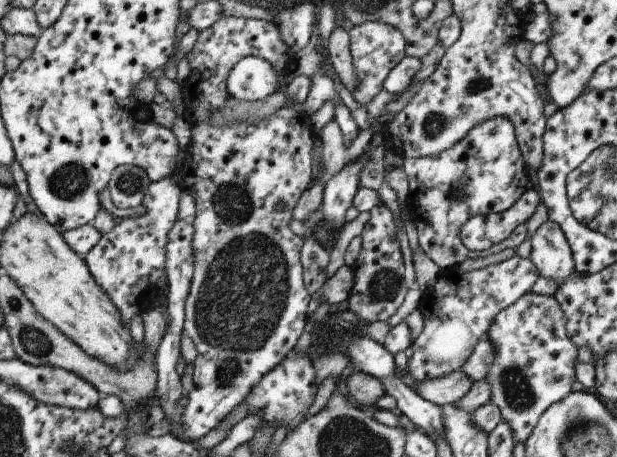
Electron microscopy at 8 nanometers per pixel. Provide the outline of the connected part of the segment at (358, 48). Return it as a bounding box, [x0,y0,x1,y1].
[347,21,406,107]

